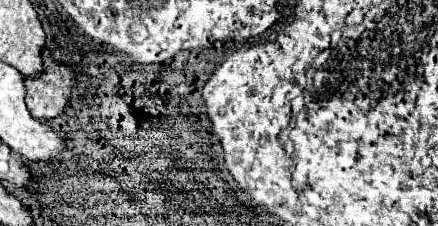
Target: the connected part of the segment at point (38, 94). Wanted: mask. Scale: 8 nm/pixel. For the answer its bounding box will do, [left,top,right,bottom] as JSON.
[24,49,74,119]

